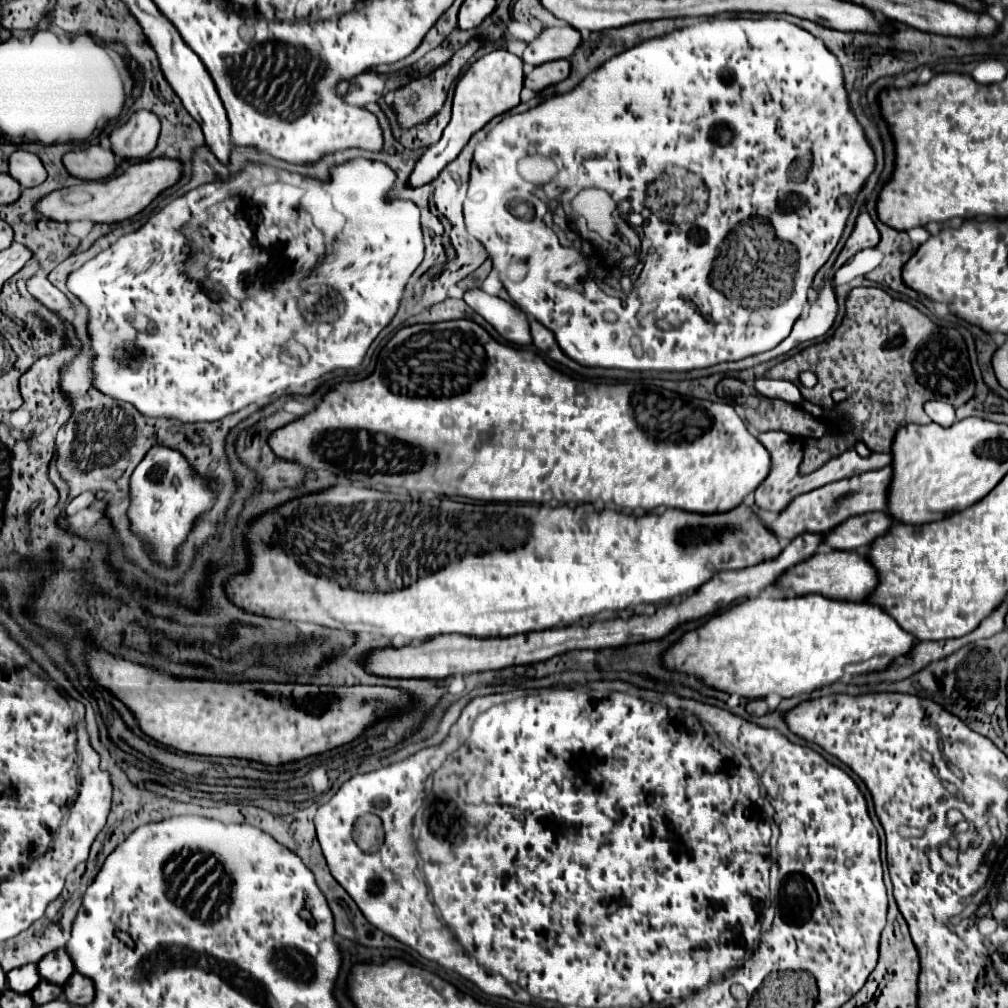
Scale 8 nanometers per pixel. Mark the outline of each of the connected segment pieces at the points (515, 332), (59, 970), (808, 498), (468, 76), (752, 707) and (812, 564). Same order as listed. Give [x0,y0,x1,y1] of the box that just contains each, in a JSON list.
[[464,289,530,345],[38,949,74,985],[766,467,892,539],[408,51,522,187],[744,699,770,717],[776,549,878,601]]

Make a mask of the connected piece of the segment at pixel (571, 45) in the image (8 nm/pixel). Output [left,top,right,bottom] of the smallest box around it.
[524,25,580,67]

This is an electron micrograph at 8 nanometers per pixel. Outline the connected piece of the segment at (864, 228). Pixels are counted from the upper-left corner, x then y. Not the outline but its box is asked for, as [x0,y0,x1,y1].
[846,211,880,251]

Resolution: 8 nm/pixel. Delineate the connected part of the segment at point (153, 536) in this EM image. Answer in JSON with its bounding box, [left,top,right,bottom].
[128,445,212,559]

